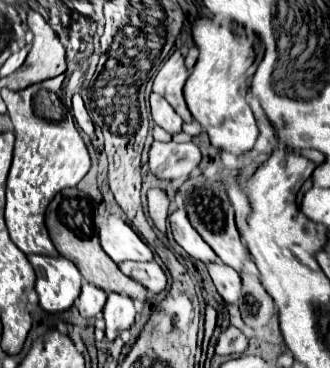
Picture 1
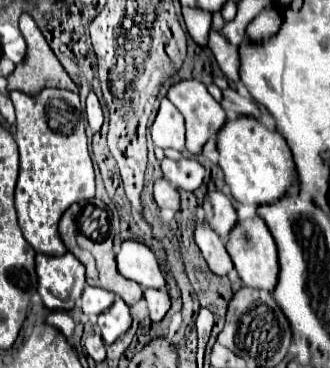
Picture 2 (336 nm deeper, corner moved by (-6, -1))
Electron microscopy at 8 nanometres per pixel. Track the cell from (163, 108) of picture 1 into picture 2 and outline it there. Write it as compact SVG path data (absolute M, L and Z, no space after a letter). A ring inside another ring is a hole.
M162 99L160 111L150 131L156 147L184 151L184 119L168 99Z

